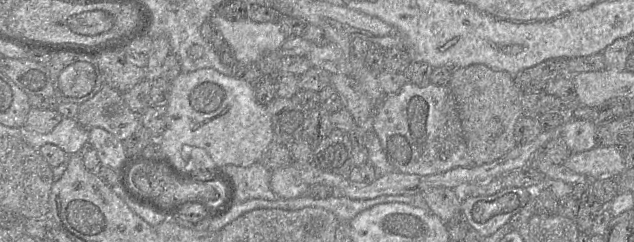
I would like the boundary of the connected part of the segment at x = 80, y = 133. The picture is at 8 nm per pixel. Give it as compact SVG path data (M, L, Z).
M63 118L50 133L46 134L23 130L22 127L22 139L35 149L45 144L56 145L70 156L79 154L82 147L88 143L89 132L78 123L76 118Z

